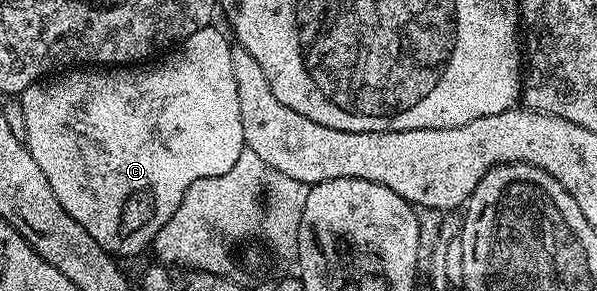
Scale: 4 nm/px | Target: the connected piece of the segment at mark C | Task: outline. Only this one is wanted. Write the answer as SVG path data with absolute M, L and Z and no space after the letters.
M211 24L207 28L199 28L199 32L191 32L191 36L184 38L176 48L153 60L158 62L125 64L120 68L73 68L48 80L35 82L21 91L19 101L23 104L23 116L27 116L27 132L23 139L26 149L31 152L39 168L43 169L43 174L63 208L90 232L100 247L114 257L133 256L152 247L153 237L157 235L159 228L163 228L163 224L171 220L171 212L179 208L183 192L187 192L187 188L191 188L195 180L207 180L207 176L223 176L223 172L227 172L234 166L235 160L239 160L239 152L246 150L243 120L239 117L239 91L235 88L235 71L231 65L232 51L230 35L216 30L216 25Z

